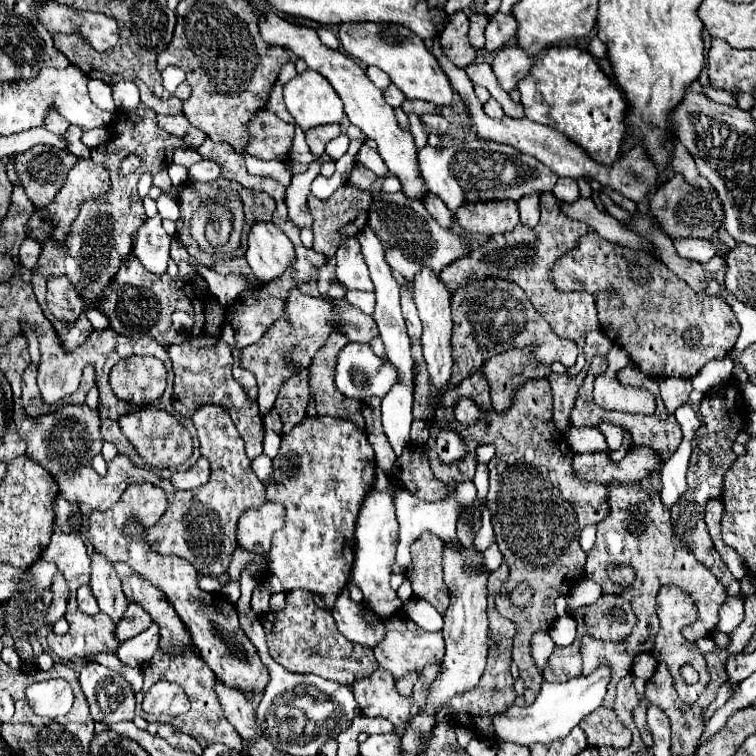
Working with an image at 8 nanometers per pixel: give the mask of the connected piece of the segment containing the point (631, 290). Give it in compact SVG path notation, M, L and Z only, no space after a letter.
M588 231L584 239L580 239L578 247L558 261L558 267L554 267L550 277L562 291L586 291L594 295L602 333L608 335L618 347L622 347L630 355L634 365L648 377L690 379L708 361L726 357L740 335L740 323L738 319L734 319L730 307L722 303L722 299L694 293L660 259L652 259L646 253L626 249L618 243L610 243L596 231Z

